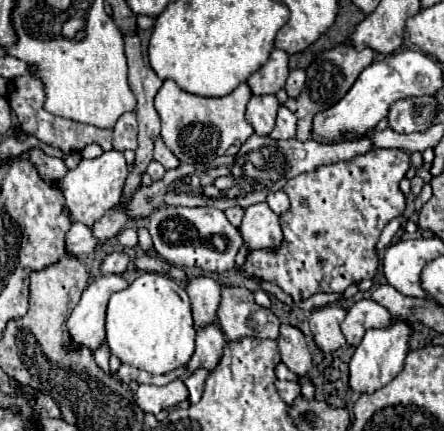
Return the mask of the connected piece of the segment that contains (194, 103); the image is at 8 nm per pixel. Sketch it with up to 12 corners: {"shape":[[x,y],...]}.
{"shape":[[166,80],[160,136],[182,164],[210,164],[254,134],[246,82],[222,98]]}

